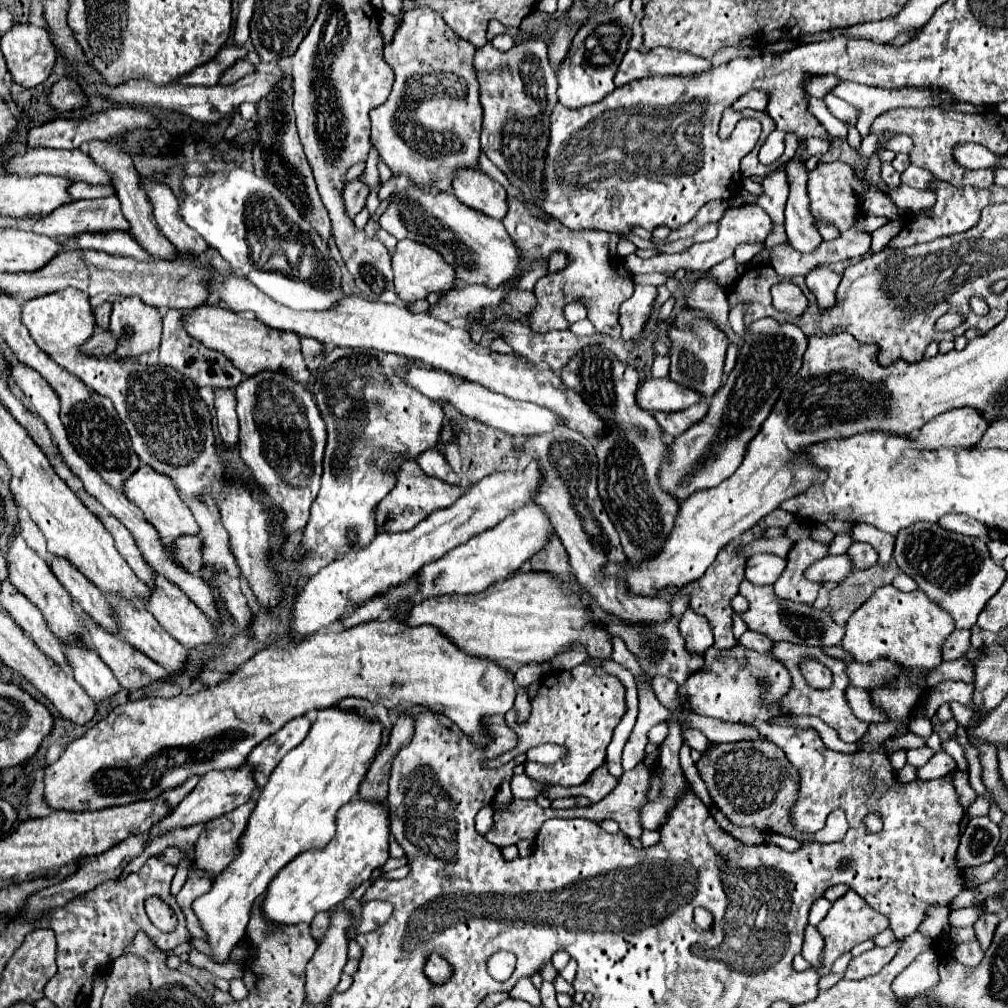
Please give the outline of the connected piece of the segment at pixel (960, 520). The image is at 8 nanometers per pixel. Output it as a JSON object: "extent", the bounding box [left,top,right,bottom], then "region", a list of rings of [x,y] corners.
{"extent":[938,515,986,537],"region":[[[944,515],[938,521],[944,529],[954,531],[954,533],[962,533],[962,535],[970,535],[970,537],[986,537],[986,527],[966,515]]]}

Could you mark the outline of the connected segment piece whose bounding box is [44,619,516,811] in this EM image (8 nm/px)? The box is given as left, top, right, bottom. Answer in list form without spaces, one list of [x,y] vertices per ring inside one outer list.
[[[386,619],[356,625],[342,633],[310,633],[300,641],[280,645],[272,661],[266,661],[266,649],[256,653],[230,677],[230,681],[216,687],[208,687],[194,695],[180,693],[174,697],[138,699],[118,705],[84,737],[72,741],[56,763],[44,769],[44,799],[54,809],[96,811],[158,797],[192,775],[202,777],[214,769],[240,767],[258,743],[276,733],[290,719],[308,711],[332,707],[344,697],[368,699],[388,709],[426,707],[432,713],[450,717],[474,743],[486,743],[488,735],[480,725],[480,717],[486,713],[504,715],[510,711],[516,697],[516,683],[512,671],[506,671],[492,659],[470,657],[432,625],[408,627],[394,619]]]

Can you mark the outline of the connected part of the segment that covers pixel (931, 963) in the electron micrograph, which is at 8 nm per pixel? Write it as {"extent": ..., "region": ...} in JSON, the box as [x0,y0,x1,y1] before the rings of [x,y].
{"extent":[892,949,940,997],"region":[[[932,949],[920,953],[916,961],[908,965],[908,969],[904,969],[892,983],[894,993],[900,997],[914,997],[935,987],[940,980],[938,963],[940,959]]]}

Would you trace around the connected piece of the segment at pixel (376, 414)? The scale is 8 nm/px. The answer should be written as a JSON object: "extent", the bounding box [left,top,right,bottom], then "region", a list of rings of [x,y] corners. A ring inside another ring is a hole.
{"extent":[298,347,444,579],"region":[[[334,347],[330,355],[322,359],[314,383],[314,401],[320,409],[320,415],[328,427],[328,445],[324,455],[324,475],[322,475],[322,487],[312,503],[310,519],[304,529],[304,541],[302,547],[310,549],[310,555],[304,557],[304,561],[298,563],[302,579],[312,577],[312,573],[318,573],[324,565],[330,565],[330,561],[336,561],[340,553],[348,553],[348,531],[350,527],[358,533],[358,541],[354,547],[364,547],[372,537],[376,535],[374,525],[374,509],[376,505],[388,495],[394,483],[394,475],[390,473],[390,467],[396,467],[402,459],[416,459],[426,449],[432,449],[436,445],[438,433],[444,423],[444,413],[436,401],[428,401],[422,393],[416,393],[416,389],[408,389],[404,381],[396,375],[404,365],[414,363],[406,357],[392,357],[392,353],[380,353],[372,349],[352,349],[352,347]]]}

